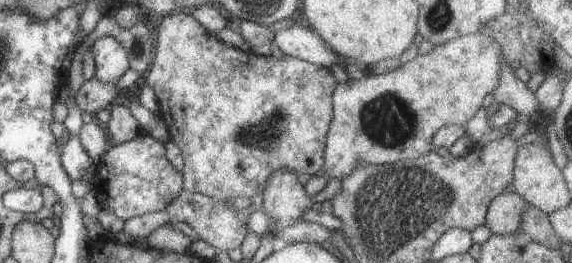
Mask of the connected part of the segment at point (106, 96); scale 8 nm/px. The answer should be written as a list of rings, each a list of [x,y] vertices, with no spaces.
[[[93,78],[85,81],[75,94],[76,105],[82,112],[105,114],[113,102],[113,98],[121,90],[115,85],[107,85],[104,82]]]

